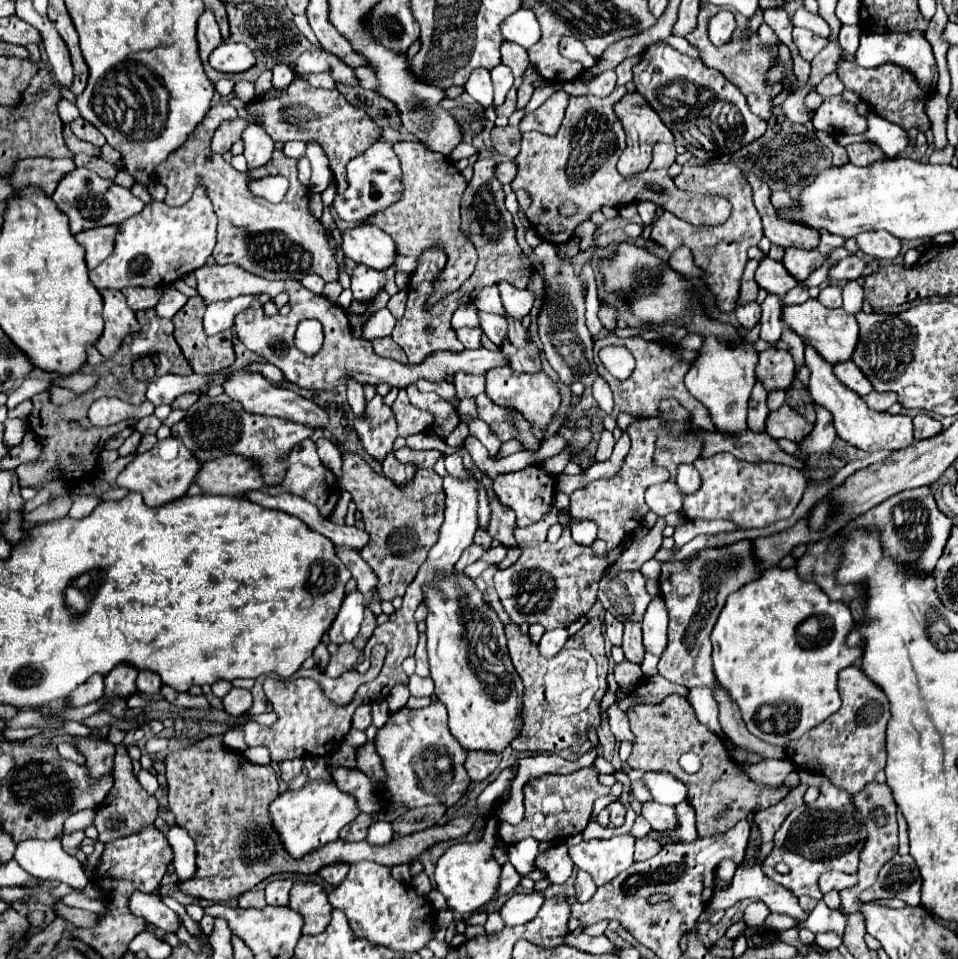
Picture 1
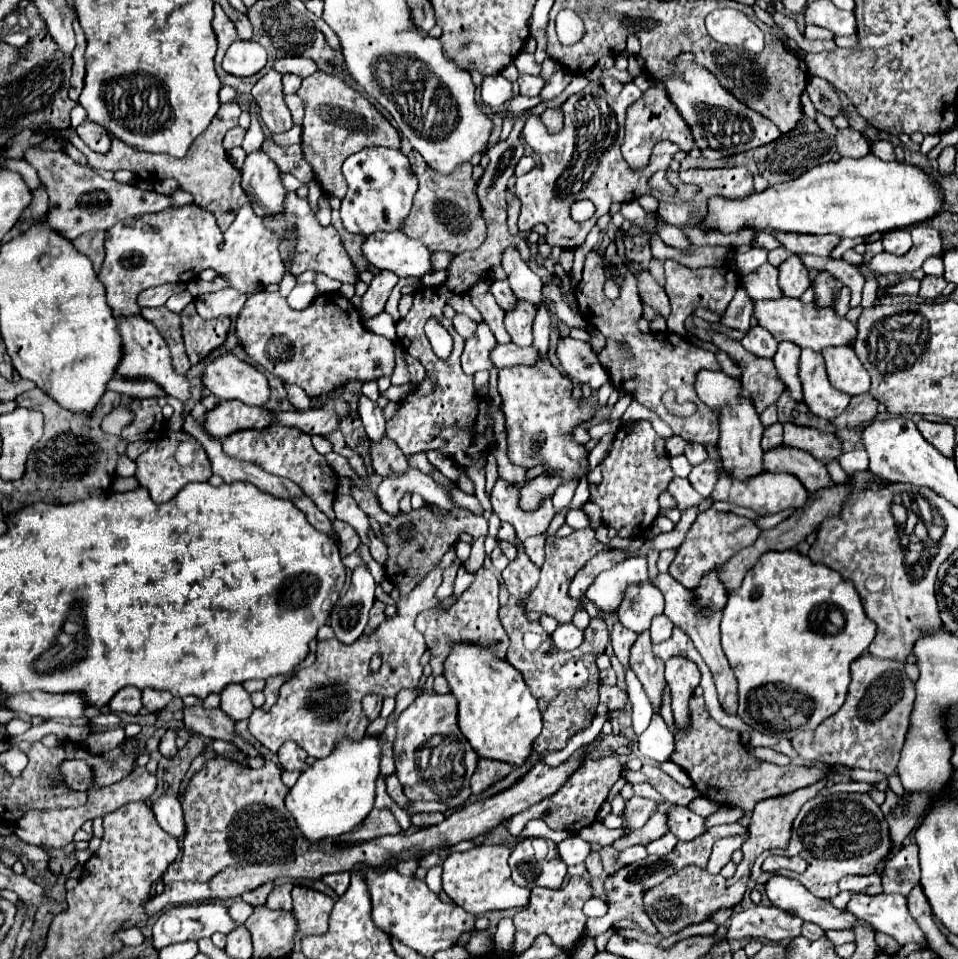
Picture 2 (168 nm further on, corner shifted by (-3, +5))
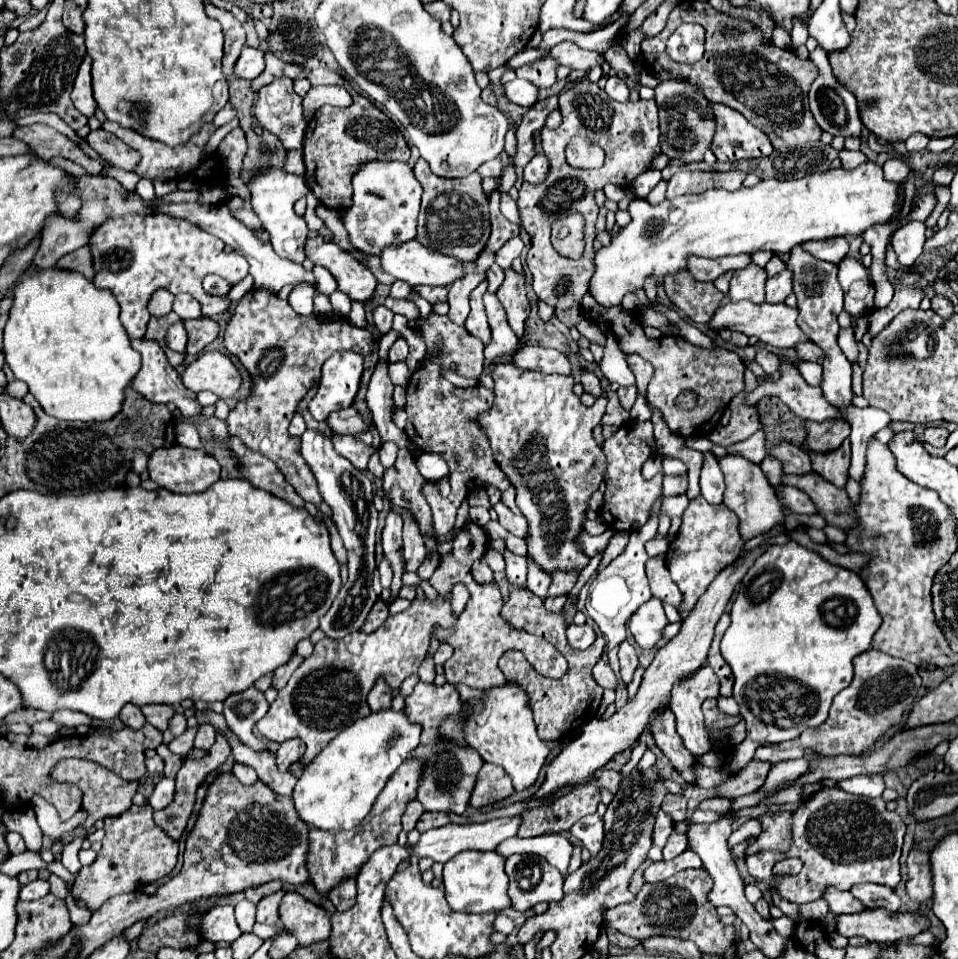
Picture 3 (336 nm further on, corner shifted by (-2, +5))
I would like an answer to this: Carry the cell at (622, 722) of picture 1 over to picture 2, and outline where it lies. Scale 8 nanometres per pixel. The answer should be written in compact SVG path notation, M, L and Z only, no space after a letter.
M602 685L600 687L600 701L608 707L608 711L624 711L626 703L628 703L628 695L626 691L622 691L620 687L608 687L608 685Z

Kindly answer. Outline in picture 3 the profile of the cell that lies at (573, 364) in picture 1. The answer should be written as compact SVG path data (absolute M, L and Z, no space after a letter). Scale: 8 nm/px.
M583 371L581 383L583 383L583 387L585 387L585 393L591 393L595 399L599 399L599 397L603 395L603 391L601 391L601 383L599 383L599 379L597 379L595 373L591 373L591 371Z

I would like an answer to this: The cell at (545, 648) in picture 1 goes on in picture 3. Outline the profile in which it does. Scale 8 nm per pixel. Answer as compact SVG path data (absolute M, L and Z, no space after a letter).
M569 625L567 629L567 639L569 639L569 645L573 649L587 649L595 639L595 631L591 625Z

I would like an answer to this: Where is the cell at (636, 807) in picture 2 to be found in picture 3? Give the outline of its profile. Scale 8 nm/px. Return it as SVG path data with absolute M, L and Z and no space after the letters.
M661 811L657 815L657 825L655 825L655 833L653 833L653 841L655 841L657 847L661 847L661 849L665 847L669 835L673 833L673 825L675 825L673 819L665 811Z

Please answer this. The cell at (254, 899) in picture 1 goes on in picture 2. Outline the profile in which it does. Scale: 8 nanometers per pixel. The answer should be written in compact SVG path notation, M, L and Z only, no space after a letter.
M264 883L264 885L260 885L258 889L244 893L244 895L242 895L242 899L244 899L246 903L250 903L250 905L264 905L264 903L266 903L268 893L272 891L272 887L274 887L272 883Z

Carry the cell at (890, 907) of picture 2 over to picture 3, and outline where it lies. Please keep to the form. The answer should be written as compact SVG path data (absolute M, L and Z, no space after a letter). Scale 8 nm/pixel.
M827 887L821 895L827 905L829 905L829 911L831 913L837 913L837 915L843 915L843 913L859 913L859 911L865 911L863 903L859 903L849 891L839 891L839 889L833 889L833 887Z

